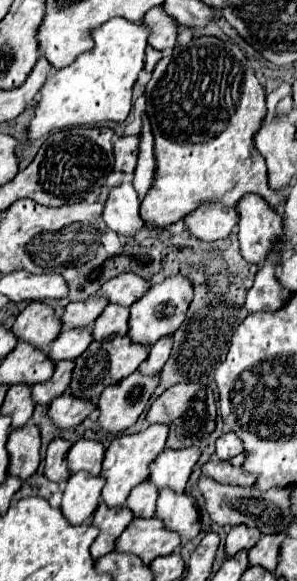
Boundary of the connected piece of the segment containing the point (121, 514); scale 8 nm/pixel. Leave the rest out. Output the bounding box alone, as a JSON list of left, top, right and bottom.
[92,501,134,559]

